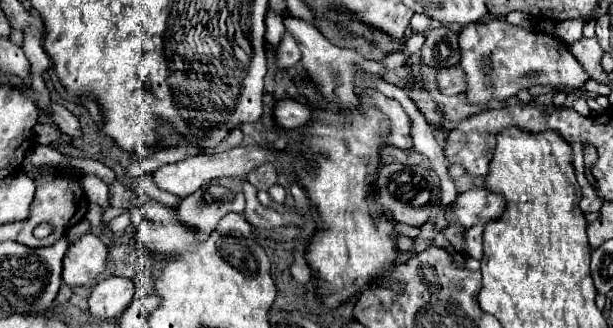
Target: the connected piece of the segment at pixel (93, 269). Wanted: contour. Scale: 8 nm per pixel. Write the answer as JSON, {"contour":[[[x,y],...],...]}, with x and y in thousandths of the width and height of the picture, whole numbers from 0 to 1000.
{"contour":[[[140,710],[117,741],[104,777],[101,857],[114,875],[150,863],[173,820],[176,753],[163,723]]]}

